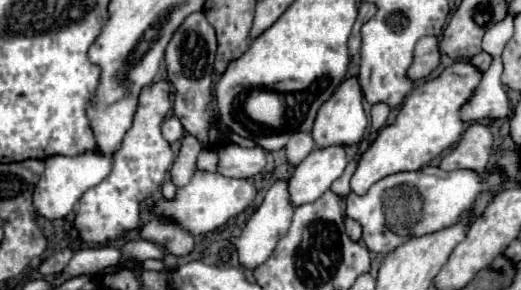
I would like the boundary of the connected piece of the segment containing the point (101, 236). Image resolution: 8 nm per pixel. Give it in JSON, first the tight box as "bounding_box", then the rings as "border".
{"bounding_box":[74,79,174,243],"border":[[[160,79],[140,91],[134,123],[126,131],[120,149],[112,157],[110,175],[96,187],[88,189],[78,203],[74,227],[84,243],[110,243],[124,239],[130,231],[138,231],[142,227],[140,205],[150,199],[156,189],[160,189],[168,175],[168,169],[174,163],[174,151],[160,131],[162,121],[170,109],[170,83],[166,79]]]}

